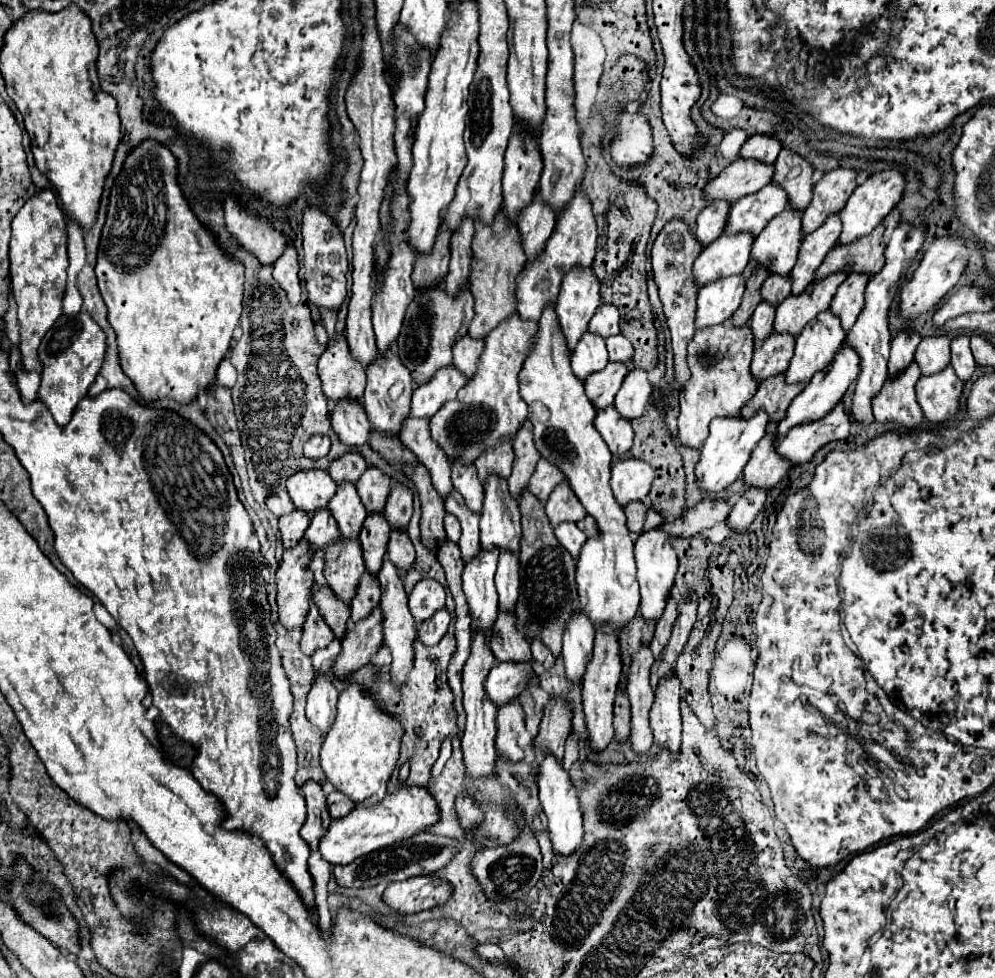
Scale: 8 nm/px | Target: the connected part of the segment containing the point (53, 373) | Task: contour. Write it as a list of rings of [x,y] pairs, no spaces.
[[[79,313],[73,317],[61,315],[57,323],[45,333],[45,339],[39,345],[39,361],[43,365],[41,385],[37,399],[49,409],[57,423],[67,425],[77,403],[87,397],[89,385],[95,381],[105,355],[105,333],[103,329],[87,315]]]

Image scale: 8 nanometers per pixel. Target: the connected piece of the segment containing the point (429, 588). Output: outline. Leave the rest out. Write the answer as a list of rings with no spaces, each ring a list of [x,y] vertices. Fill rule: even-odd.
[[[421,579],[409,593],[409,609],[417,623],[431,619],[445,607],[445,589],[435,579]]]

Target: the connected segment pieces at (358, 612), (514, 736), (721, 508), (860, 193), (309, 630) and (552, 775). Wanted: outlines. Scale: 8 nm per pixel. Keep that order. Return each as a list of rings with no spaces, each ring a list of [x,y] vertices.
[[[365,573],[361,577],[357,595],[351,603],[351,619],[357,623],[361,619],[365,619],[375,607],[379,607],[379,599],[381,599],[381,591],[379,591],[379,583],[375,577],[371,577],[369,573]]]
[[[517,699],[503,705],[497,713],[497,751],[509,763],[525,759],[525,747],[533,741],[525,729],[525,715]]]
[[[703,499],[701,503],[697,503],[695,507],[687,509],[683,517],[671,521],[671,523],[663,523],[665,531],[669,531],[669,537],[693,537],[705,529],[711,529],[713,525],[725,521],[729,515],[729,507],[725,501],[711,501],[711,499]]]
[[[895,169],[877,173],[877,175],[869,177],[863,185],[859,185],[851,193],[851,197],[849,197],[847,205],[843,207],[843,211],[839,213],[841,223],[843,223],[843,231],[839,235],[839,245],[847,245],[847,243],[853,243],[853,241],[869,235],[889,215],[889,211],[899,203],[903,187],[905,187],[905,179]]]
[[[311,605],[311,611],[307,615],[307,621],[303,625],[303,637],[301,637],[301,651],[305,655],[313,655],[317,649],[325,649],[335,639],[333,631],[329,631],[329,625],[321,619],[315,605]]]
[[[545,757],[545,761],[541,763],[537,785],[539,785],[539,801],[541,801],[541,807],[547,815],[549,839],[553,845],[553,853],[559,857],[569,857],[569,855],[573,855],[573,851],[577,851],[577,847],[581,847],[581,839],[585,833],[577,791],[571,783],[569,775],[565,773],[563,765],[557,763],[553,757]]]

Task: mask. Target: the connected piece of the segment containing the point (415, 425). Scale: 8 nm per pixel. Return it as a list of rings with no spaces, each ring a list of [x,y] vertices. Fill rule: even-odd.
[[[409,417],[405,421],[405,427],[401,429],[401,437],[399,439],[401,439],[401,443],[405,447],[409,447],[409,451],[413,451],[417,455],[419,463],[429,469],[437,493],[441,497],[447,497],[449,491],[453,491],[453,485],[451,485],[451,465],[449,465],[445,453],[429,437],[427,423],[429,423],[427,419]]]

